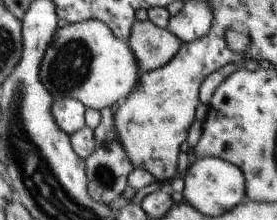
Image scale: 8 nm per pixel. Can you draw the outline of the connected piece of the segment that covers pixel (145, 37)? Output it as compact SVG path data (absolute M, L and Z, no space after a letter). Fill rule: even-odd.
M134 20L125 41L137 69L144 72L161 68L178 51L181 41L166 28L160 29L147 20Z

